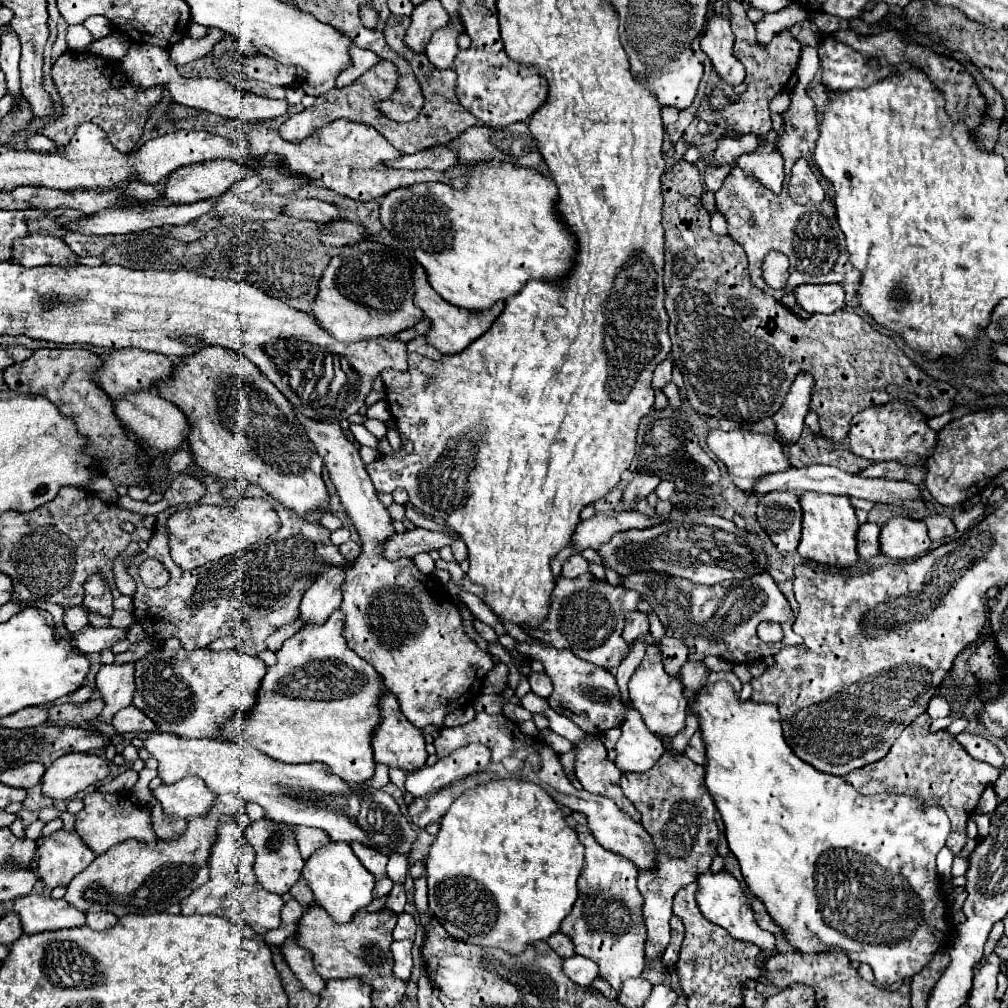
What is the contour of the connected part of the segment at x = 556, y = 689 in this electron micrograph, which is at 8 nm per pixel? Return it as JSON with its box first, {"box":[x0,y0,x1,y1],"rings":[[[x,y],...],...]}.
{"box":[517,643,625,735],"rings":[[[517,643],[517,651],[545,665],[545,673],[553,681],[553,693],[547,699],[549,707],[555,713],[575,721],[585,733],[589,735],[605,733],[607,729],[617,725],[615,721],[623,721],[625,705],[619,701],[619,689],[617,689],[615,677],[609,671],[597,669],[595,665],[573,655],[569,649],[555,649],[541,643]]]}

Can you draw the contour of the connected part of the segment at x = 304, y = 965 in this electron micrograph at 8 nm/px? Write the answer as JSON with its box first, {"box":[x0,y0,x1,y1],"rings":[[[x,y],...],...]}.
{"box":[281,939,325,993],"rings":[[[287,939],[283,945],[281,945],[281,955],[283,959],[287,961],[287,965],[291,967],[291,971],[297,975],[297,979],[305,985],[307,991],[311,993],[321,993],[325,989],[325,983],[315,967],[313,967],[313,959],[311,959],[311,953],[305,951],[303,947],[295,945],[295,939]]]}

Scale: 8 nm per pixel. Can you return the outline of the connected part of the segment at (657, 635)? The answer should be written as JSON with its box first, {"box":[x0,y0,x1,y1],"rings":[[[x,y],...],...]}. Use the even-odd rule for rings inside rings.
{"box":[649,611,665,647],"rings":[[[651,611],[649,613],[649,623],[651,623],[651,635],[653,635],[653,645],[659,647],[661,645],[661,639],[665,637],[665,627],[661,625],[661,621],[657,619],[657,615]]]}

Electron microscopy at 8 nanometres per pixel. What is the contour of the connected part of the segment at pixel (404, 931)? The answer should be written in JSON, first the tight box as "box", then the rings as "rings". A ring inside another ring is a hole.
{"box":[393,913,417,941],"rings":[[[399,913],[399,919],[397,919],[397,927],[393,931],[393,939],[395,941],[401,941],[401,939],[415,939],[415,931],[417,931],[417,923],[415,923],[415,917],[409,915],[409,913]]]}

